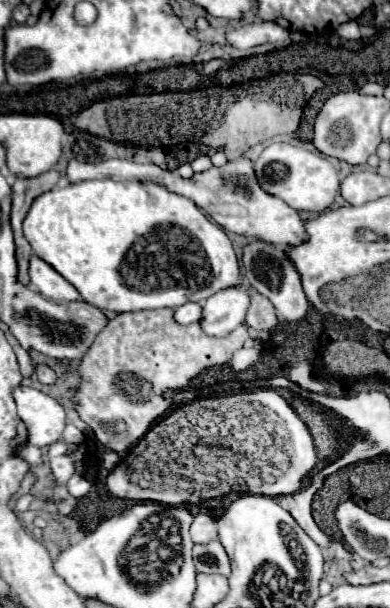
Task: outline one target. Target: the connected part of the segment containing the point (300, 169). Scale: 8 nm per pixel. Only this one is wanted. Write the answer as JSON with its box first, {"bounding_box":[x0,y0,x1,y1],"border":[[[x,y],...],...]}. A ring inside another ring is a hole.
{"bounding_box":[254,143,340,213],"border":[[[272,143],[270,147],[266,147],[262,151],[262,155],[256,159],[254,167],[256,167],[256,175],[260,179],[260,185],[268,193],[284,199],[296,211],[308,211],[308,213],[326,211],[332,205],[336,191],[340,187],[338,171],[328,159],[314,155],[306,149],[294,147],[290,143]]]}

